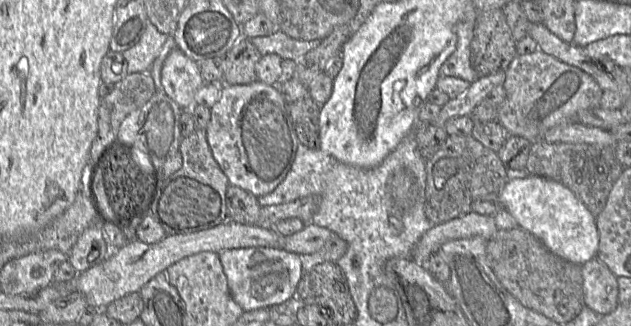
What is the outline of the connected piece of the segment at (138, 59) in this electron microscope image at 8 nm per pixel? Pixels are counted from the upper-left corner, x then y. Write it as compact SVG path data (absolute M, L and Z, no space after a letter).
M148 21L139 41L133 47L122 52L127 61L127 72L129 74L150 72L152 64L168 36L172 35L160 32L154 24Z

